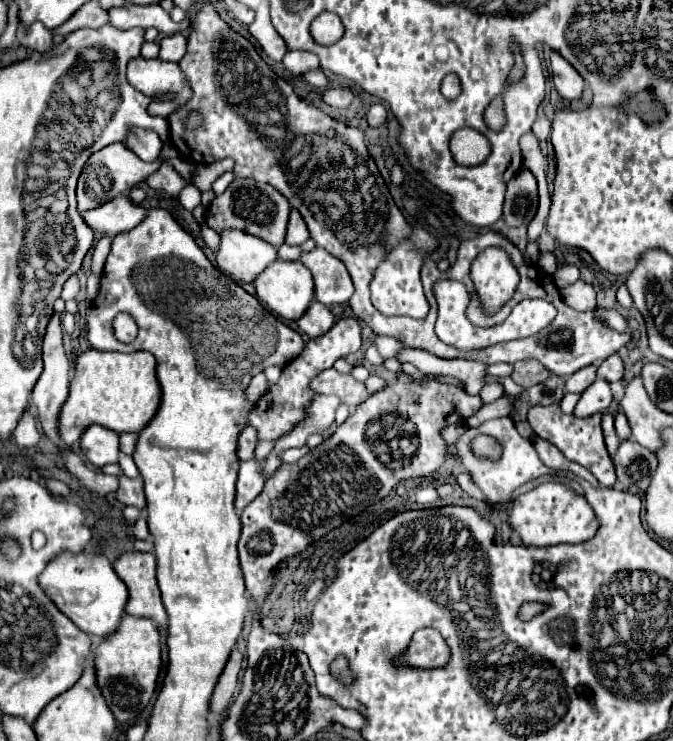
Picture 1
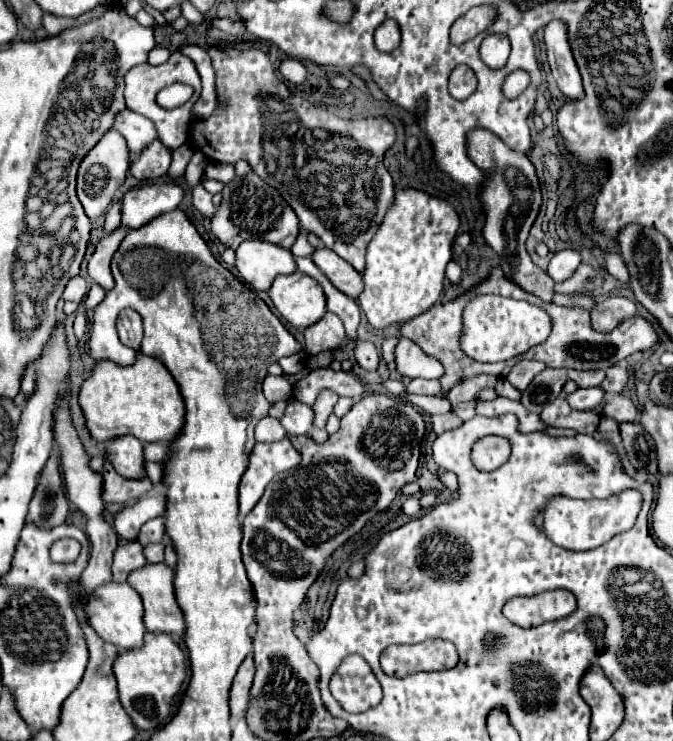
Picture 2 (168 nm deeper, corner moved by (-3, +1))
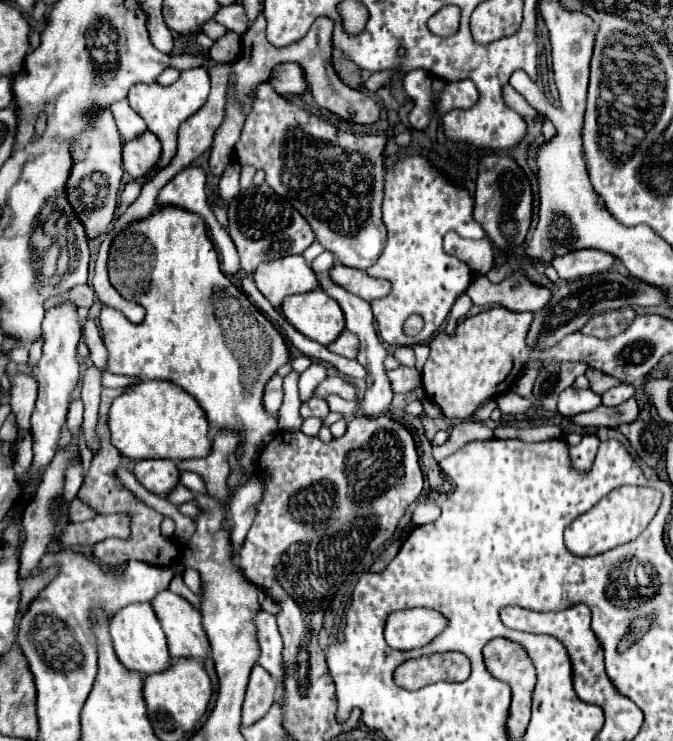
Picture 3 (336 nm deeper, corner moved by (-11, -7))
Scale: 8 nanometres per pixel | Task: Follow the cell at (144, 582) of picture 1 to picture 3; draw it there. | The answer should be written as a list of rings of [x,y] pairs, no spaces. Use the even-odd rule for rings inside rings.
[[[163,590],[151,600],[155,614],[167,634],[173,658],[203,660],[209,652],[209,638],[201,624],[201,612],[185,598]]]

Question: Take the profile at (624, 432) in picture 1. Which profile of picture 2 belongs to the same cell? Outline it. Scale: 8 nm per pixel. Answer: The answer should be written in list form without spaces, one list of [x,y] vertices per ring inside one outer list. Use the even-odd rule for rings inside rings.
[[[615,394],[613,398],[607,398],[605,406],[603,406],[603,414],[613,418],[619,424],[637,420],[637,410],[635,410],[633,402],[623,394]]]

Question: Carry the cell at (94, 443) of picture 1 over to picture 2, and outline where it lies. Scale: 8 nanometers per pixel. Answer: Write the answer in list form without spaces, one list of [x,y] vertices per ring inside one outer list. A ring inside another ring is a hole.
[[[135,436],[111,438],[105,444],[105,456],[111,466],[125,478],[141,478],[143,472],[143,446]]]

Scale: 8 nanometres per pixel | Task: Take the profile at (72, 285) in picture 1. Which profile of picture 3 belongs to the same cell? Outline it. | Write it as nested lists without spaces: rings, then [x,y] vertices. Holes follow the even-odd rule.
[[[83,284],[83,286],[75,286],[73,290],[69,290],[69,298],[77,304],[77,306],[85,306],[85,308],[91,308],[93,300],[95,300],[95,292],[89,284]]]

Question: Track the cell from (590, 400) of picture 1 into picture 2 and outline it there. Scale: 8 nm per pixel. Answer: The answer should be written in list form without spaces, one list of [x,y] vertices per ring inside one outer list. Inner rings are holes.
[[[597,386],[597,388],[579,388],[577,392],[567,396],[567,402],[575,410],[593,410],[603,404],[603,398],[605,392]]]

